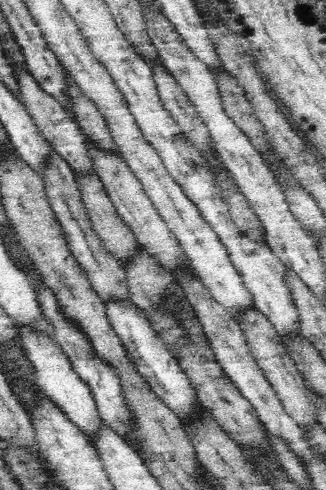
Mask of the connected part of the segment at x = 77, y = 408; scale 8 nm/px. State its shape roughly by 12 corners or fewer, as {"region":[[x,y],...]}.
{"region":[[20,332],[39,387],[81,429],[97,427],[91,390],[47,338]]}

